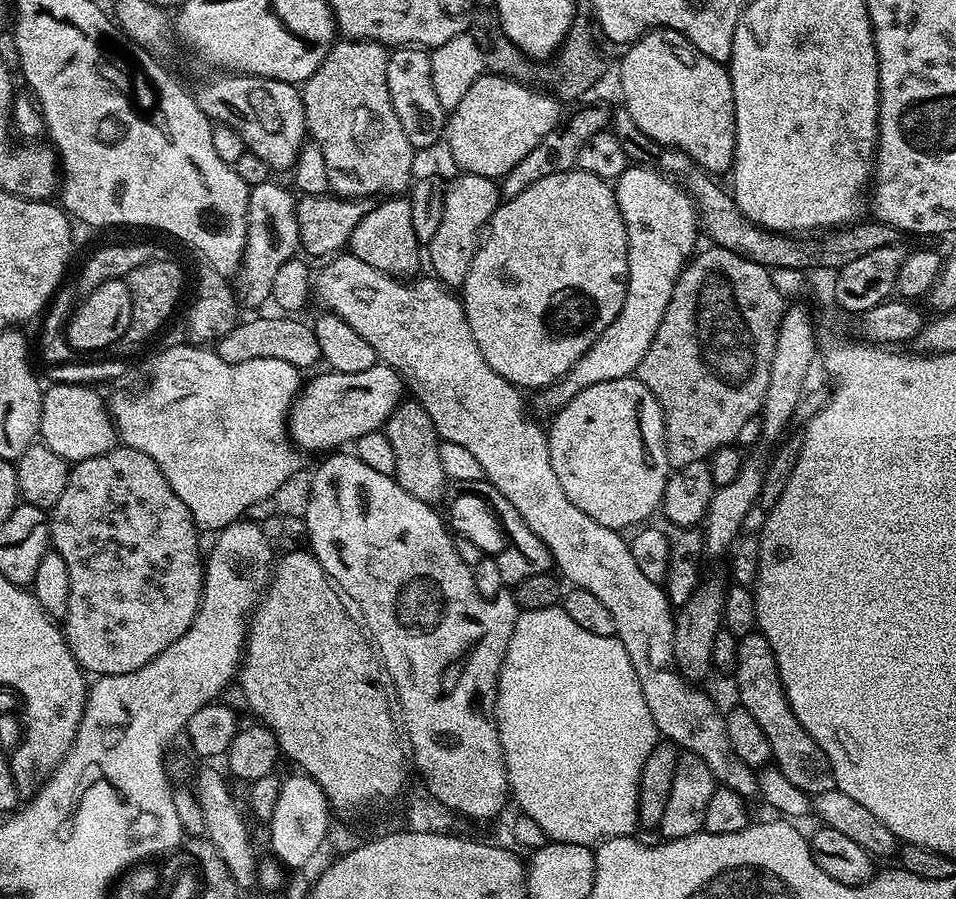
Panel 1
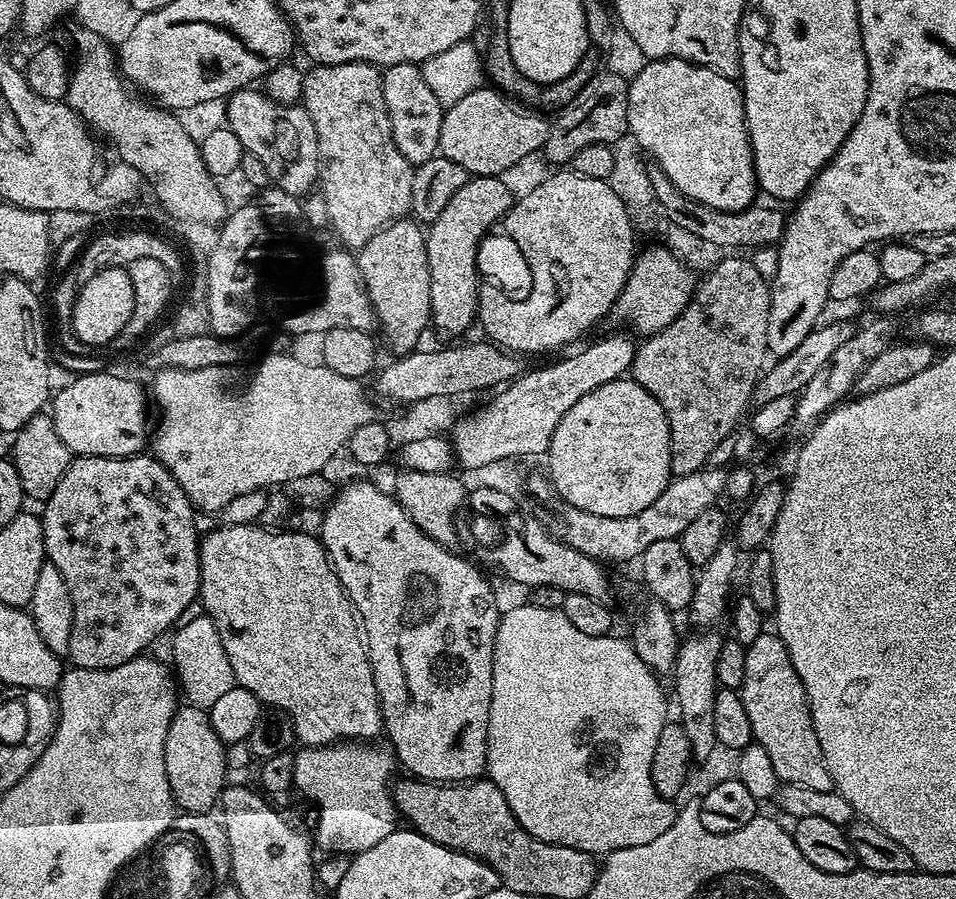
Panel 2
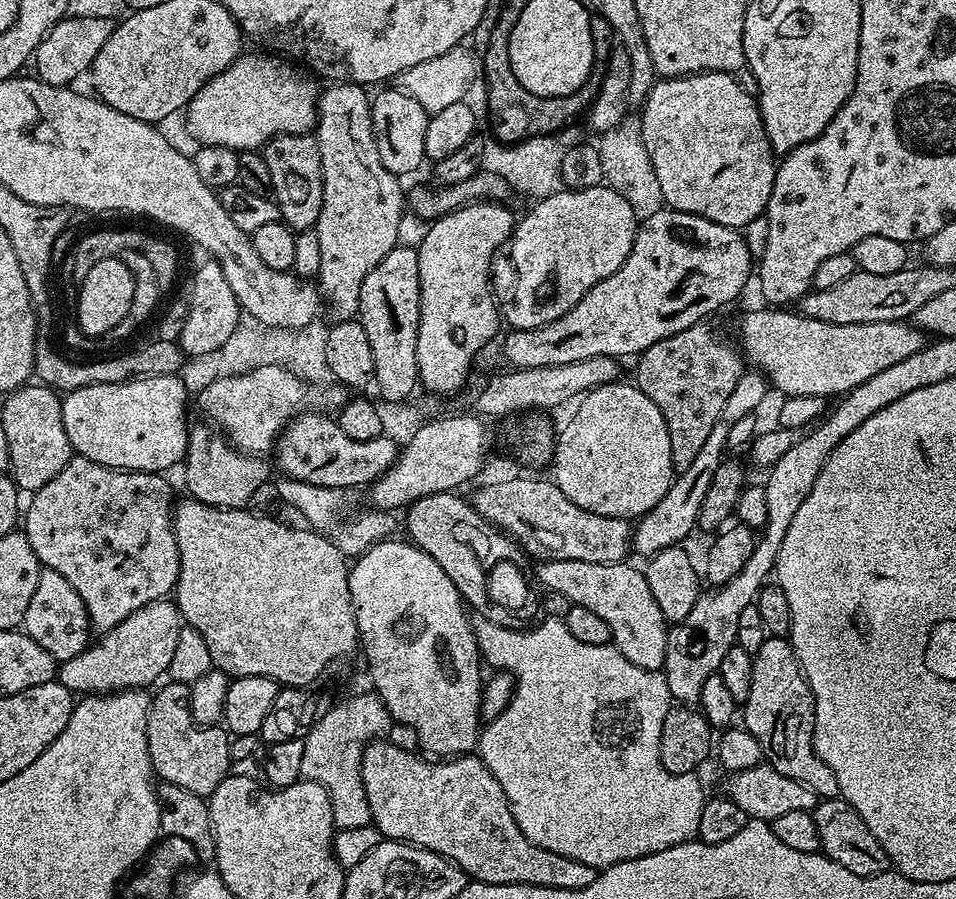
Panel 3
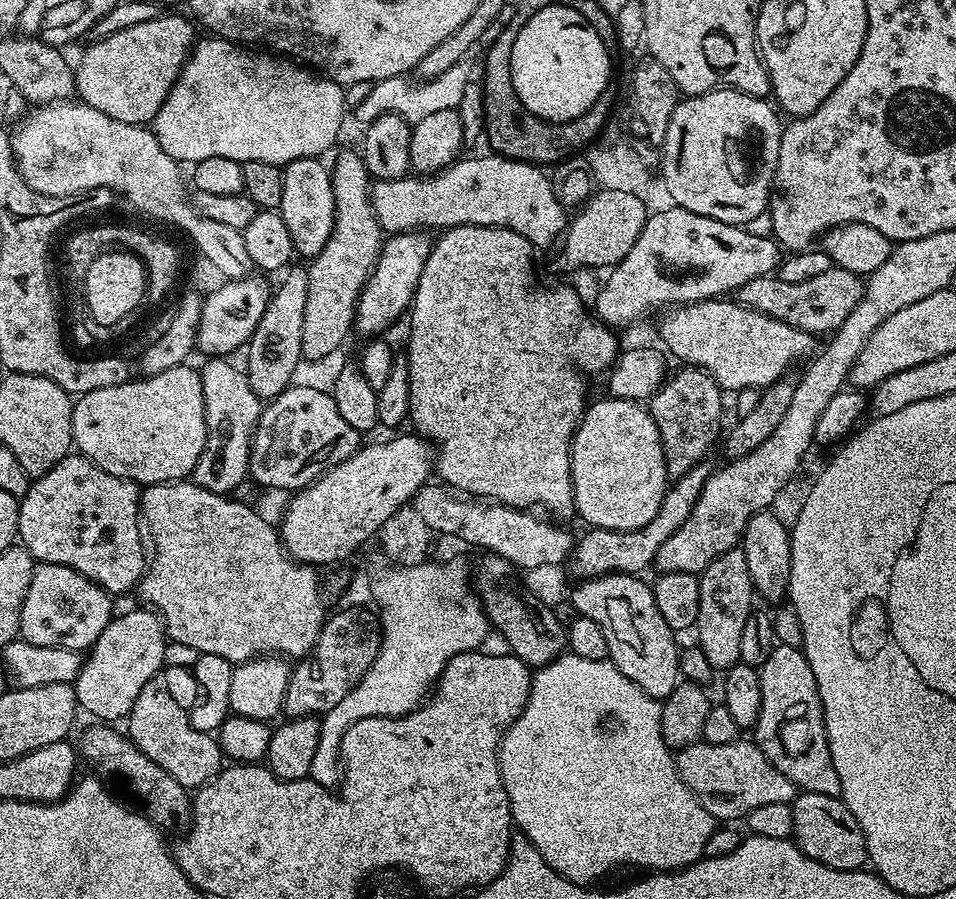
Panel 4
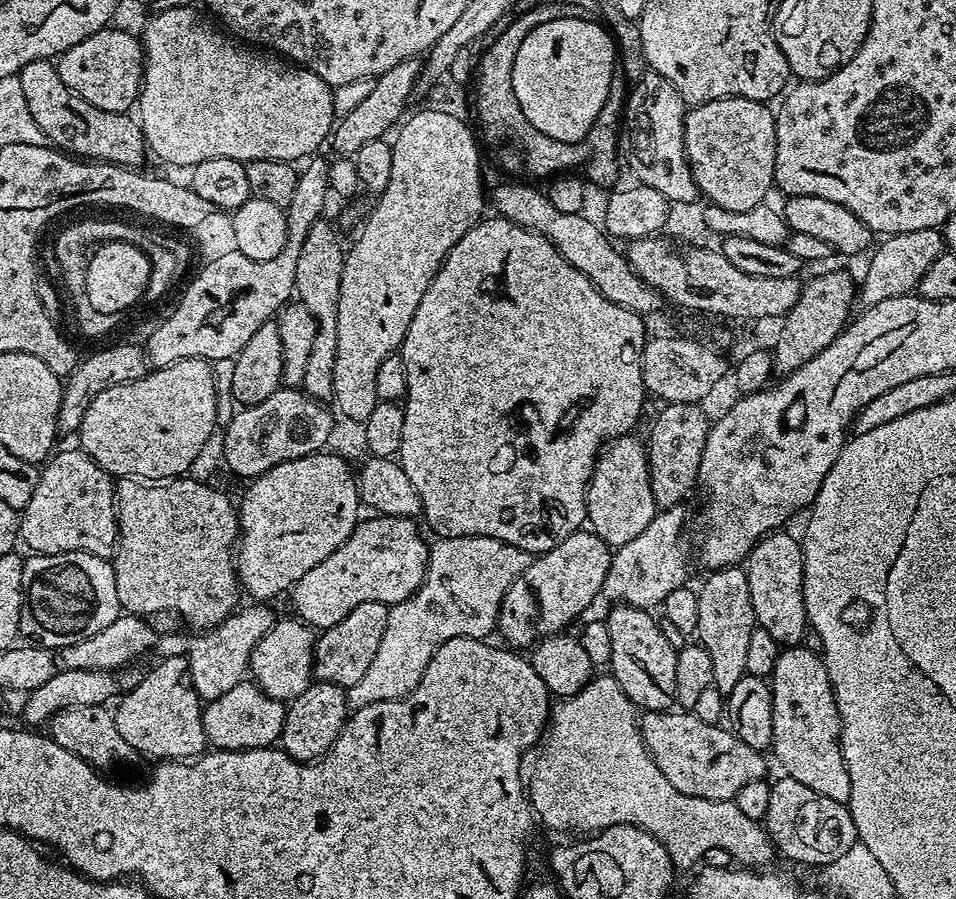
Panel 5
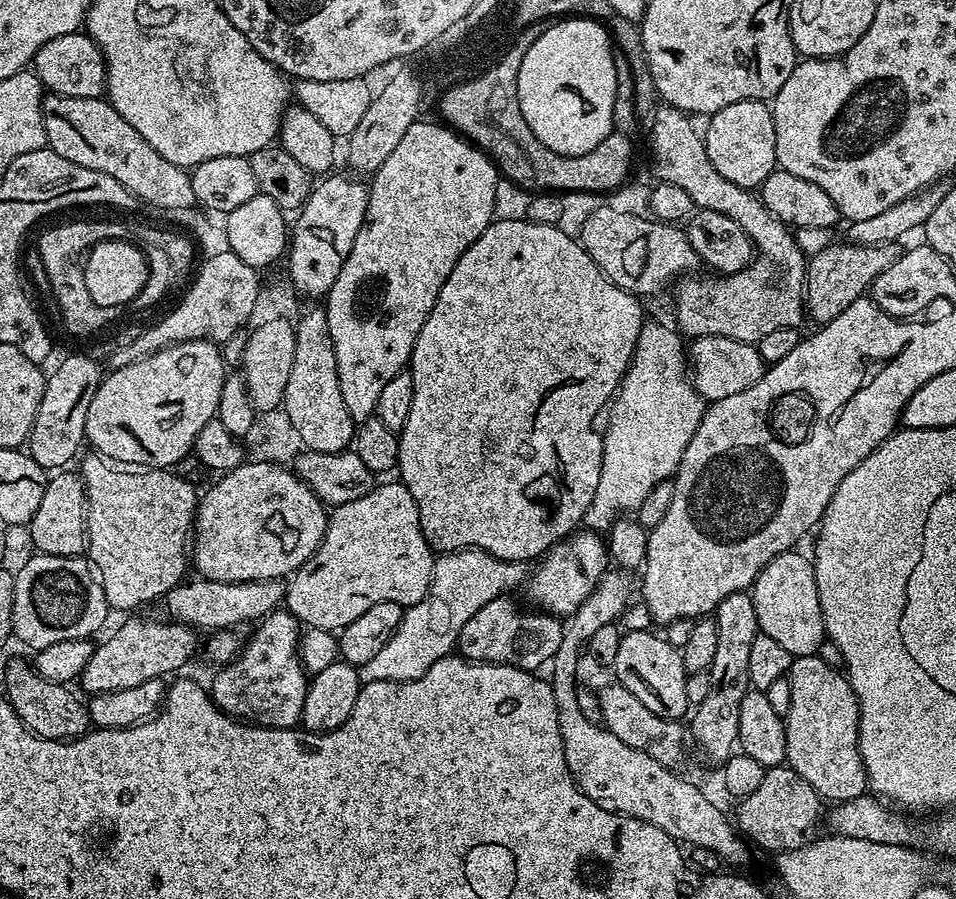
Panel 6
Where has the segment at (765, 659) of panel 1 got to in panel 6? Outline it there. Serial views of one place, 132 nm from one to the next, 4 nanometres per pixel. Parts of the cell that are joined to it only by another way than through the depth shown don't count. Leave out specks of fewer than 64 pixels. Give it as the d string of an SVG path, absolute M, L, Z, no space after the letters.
M797 656L793 659L792 669L788 671L788 712L784 716L786 730L787 767L793 768L798 775L806 778L810 786L825 801L839 802L853 800L869 791L868 775L864 769L864 759L860 753L860 711L858 698L850 686L847 675L834 666L826 666L822 658L814 656Z

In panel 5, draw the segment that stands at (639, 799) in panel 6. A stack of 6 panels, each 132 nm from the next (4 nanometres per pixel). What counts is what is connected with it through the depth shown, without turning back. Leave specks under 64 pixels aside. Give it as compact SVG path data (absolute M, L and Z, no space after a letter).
M683 507L659 509L646 530L642 530L633 541L615 549L600 591L602 600L616 606L628 604L654 610L663 605L666 594L689 583L688 548L684 545L684 511Z

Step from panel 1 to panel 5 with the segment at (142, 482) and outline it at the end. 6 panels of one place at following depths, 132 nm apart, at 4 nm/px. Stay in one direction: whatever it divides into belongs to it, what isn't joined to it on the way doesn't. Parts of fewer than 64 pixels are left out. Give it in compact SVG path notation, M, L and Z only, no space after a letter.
M79 447L57 451L40 468L38 486L20 517L20 540L32 554L89 552L111 557L118 548L116 494L113 477Z

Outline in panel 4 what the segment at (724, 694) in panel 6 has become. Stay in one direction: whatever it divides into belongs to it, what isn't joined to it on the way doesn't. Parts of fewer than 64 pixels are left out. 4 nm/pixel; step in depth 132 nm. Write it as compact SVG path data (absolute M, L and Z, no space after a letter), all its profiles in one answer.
M741 547L726 551L714 562L699 573L700 593L698 594L698 618L694 635L695 643L710 658L710 666L714 670L727 670L740 663L742 650L742 630L746 626L746 618L754 611L752 596L754 589L750 578L750 566L746 566L746 554Z

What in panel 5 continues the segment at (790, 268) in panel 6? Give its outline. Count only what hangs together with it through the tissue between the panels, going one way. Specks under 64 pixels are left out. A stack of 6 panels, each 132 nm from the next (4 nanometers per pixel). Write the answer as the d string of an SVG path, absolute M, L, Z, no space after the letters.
M648 70L640 81L631 85L624 102L622 124L632 127L633 157L636 161L630 169L641 184L658 190L671 203L697 202L700 188L692 173L684 141L686 105L682 94L662 78L662 74Z

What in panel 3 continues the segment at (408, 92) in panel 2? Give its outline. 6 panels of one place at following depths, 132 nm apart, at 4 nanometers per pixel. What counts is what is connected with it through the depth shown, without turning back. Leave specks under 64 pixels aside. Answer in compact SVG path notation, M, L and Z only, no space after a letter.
M384 86L377 96L371 97L372 125L374 126L374 142L378 142L378 158L382 158L382 166L390 170L390 174L407 178L411 172L419 170L426 164L426 126L428 112L415 98L410 98L401 88Z

